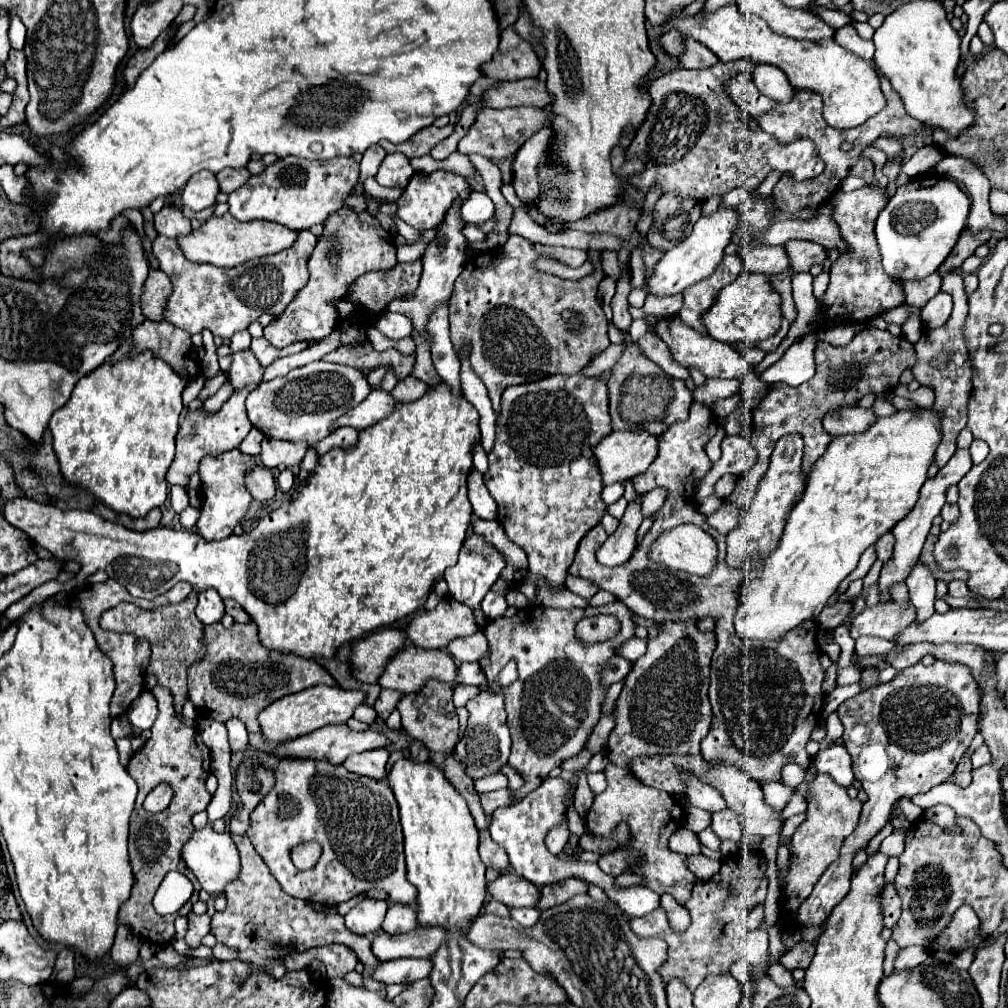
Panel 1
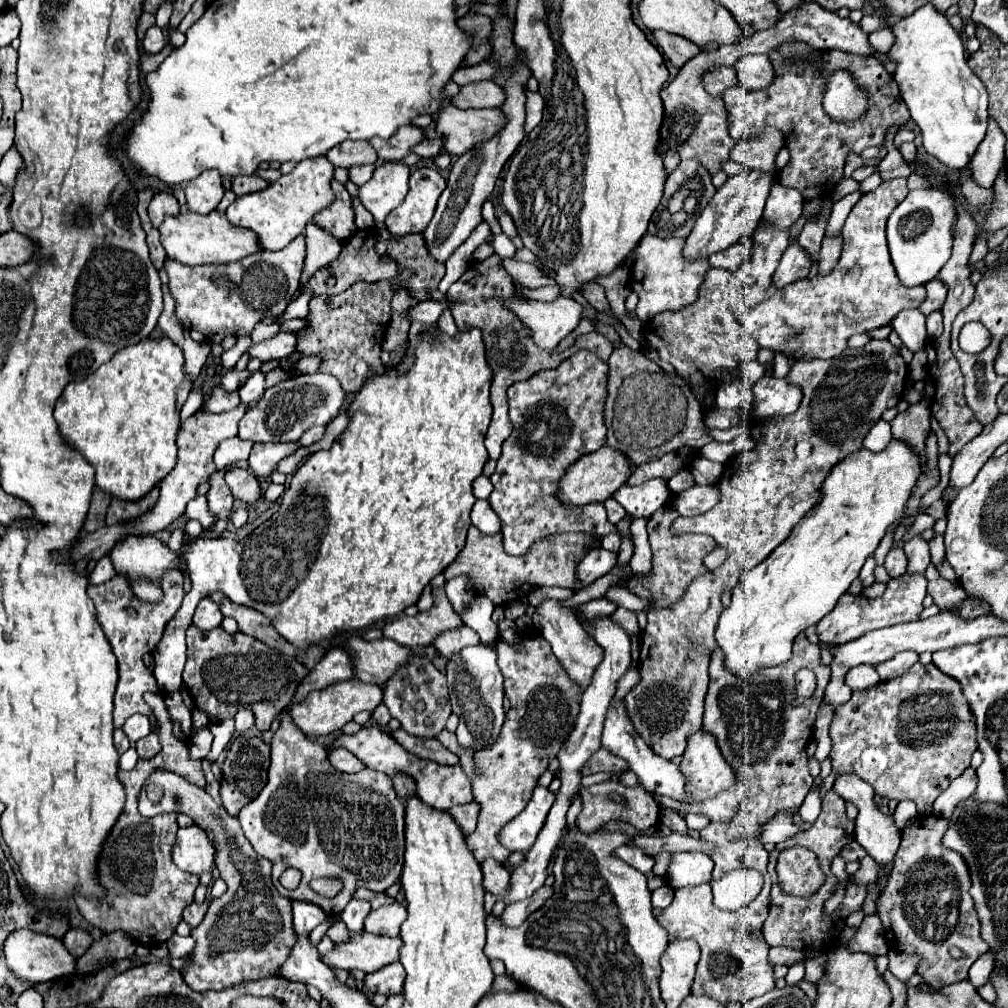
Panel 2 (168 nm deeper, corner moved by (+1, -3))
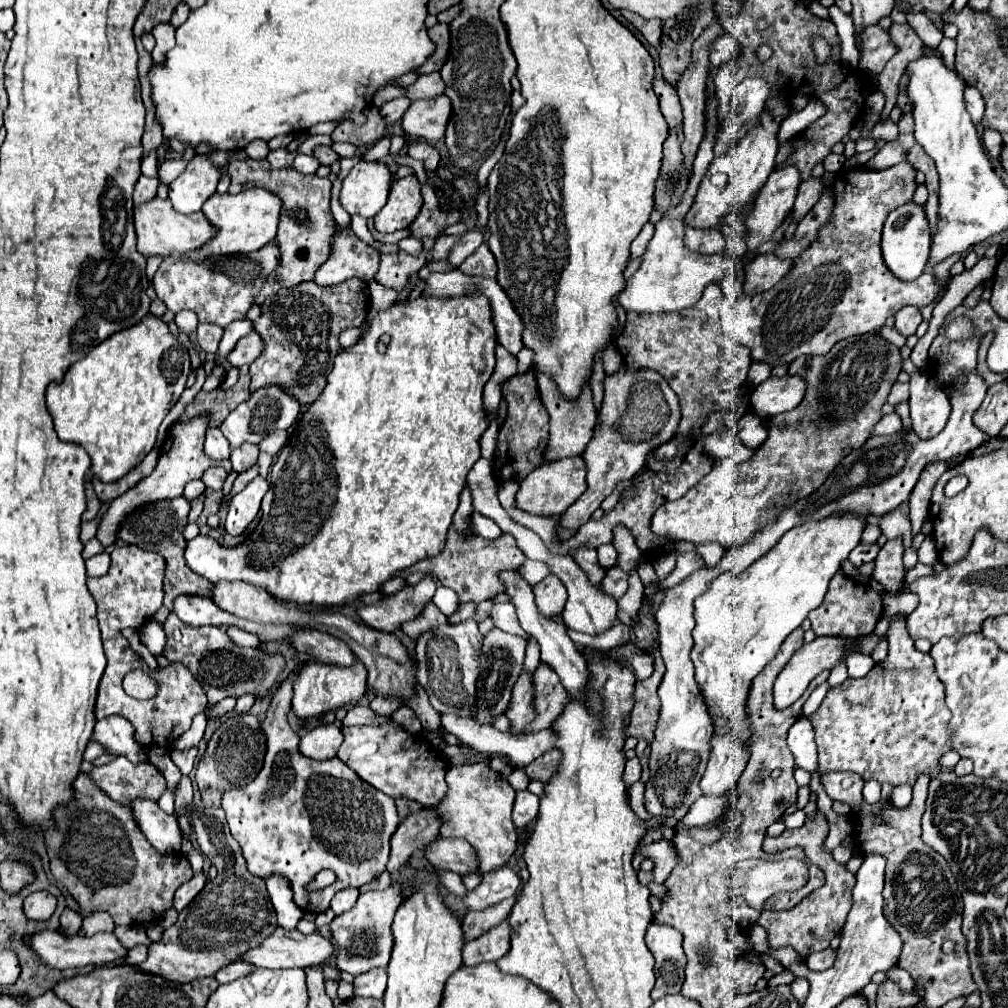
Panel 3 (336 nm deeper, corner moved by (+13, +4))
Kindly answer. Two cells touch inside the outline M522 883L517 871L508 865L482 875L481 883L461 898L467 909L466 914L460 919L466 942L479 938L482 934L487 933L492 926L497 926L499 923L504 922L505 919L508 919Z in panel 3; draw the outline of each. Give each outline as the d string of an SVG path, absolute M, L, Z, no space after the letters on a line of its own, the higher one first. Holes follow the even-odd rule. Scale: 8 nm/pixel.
M504 865L483 874L481 883L467 892L461 901L468 911L485 910L506 898L516 897L522 883L517 871Z
M511 897L502 900L499 904L485 908L485 910L467 910L463 918L460 919L465 941L469 942L479 938L482 934L487 933L492 926L497 926L508 919L515 901L516 897Z

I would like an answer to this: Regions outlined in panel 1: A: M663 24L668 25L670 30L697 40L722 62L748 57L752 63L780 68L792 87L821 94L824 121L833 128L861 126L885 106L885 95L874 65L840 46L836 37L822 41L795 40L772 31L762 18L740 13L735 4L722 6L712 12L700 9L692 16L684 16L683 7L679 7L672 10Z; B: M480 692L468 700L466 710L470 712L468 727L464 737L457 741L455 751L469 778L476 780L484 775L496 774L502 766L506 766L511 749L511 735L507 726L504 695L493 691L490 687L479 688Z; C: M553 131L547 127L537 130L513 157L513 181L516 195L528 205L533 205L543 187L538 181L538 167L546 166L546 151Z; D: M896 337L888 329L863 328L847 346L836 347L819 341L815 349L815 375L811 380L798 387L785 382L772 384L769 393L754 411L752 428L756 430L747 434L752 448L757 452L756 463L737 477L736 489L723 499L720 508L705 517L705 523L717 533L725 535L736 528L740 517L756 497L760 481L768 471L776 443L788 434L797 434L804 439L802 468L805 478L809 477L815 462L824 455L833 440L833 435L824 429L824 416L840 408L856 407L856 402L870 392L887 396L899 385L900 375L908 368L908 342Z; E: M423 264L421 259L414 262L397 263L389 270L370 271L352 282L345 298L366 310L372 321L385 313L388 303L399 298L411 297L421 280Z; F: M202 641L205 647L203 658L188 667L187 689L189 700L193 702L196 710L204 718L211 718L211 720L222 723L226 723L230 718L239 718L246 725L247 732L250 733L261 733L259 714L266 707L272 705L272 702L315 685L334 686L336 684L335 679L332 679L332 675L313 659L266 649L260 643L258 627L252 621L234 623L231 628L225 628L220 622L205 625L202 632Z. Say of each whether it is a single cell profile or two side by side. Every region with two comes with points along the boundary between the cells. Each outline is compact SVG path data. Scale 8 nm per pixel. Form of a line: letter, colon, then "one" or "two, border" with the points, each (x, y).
A: one
B: one
C: one
D: one
E: one
F: one

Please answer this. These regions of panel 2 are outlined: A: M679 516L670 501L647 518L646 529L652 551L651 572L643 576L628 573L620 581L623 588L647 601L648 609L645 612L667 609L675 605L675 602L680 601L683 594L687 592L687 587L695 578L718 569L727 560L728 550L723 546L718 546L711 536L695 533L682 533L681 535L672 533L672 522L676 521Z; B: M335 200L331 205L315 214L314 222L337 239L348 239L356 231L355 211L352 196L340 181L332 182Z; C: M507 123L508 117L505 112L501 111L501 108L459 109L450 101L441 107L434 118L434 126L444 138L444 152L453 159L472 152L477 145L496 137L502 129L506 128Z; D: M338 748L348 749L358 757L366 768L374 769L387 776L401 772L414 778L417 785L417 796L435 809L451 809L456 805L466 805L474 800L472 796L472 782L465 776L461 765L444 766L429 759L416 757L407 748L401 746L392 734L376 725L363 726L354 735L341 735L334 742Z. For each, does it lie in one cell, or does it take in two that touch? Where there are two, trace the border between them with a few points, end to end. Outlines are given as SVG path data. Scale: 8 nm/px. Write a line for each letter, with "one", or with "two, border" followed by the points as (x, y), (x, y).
A: two, border (717, 545), (703, 558), (702, 562), (708, 571)
B: one
C: one
D: one

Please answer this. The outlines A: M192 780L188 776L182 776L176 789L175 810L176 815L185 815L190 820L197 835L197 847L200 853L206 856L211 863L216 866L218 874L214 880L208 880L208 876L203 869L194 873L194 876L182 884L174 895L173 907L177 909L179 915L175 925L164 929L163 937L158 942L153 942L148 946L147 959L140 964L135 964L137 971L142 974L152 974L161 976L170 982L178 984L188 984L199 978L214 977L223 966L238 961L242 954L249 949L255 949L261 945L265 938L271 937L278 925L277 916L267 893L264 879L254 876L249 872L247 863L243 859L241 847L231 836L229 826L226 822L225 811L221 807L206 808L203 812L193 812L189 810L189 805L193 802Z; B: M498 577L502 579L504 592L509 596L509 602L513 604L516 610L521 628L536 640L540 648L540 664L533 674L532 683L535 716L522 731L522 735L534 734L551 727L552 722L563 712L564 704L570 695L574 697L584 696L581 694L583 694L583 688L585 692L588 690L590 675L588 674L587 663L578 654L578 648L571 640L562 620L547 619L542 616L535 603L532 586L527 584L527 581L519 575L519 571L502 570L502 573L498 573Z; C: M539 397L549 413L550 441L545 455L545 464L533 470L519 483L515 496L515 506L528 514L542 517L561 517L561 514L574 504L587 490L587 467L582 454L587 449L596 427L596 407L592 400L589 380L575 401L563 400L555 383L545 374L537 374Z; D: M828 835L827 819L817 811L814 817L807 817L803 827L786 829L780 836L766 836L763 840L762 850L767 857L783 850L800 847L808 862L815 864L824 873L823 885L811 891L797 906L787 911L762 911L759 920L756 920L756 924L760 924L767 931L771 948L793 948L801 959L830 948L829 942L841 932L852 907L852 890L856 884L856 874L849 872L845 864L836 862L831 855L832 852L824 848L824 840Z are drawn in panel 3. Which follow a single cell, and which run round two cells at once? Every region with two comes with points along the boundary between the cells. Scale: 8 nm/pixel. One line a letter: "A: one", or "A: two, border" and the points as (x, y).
A: two, border (208, 881), (193, 897), (179, 914)
B: two, border (540, 662), (543, 661), (556, 674), (570, 694)
C: two, border (581, 456), (572, 455), (545, 463)
D: one

